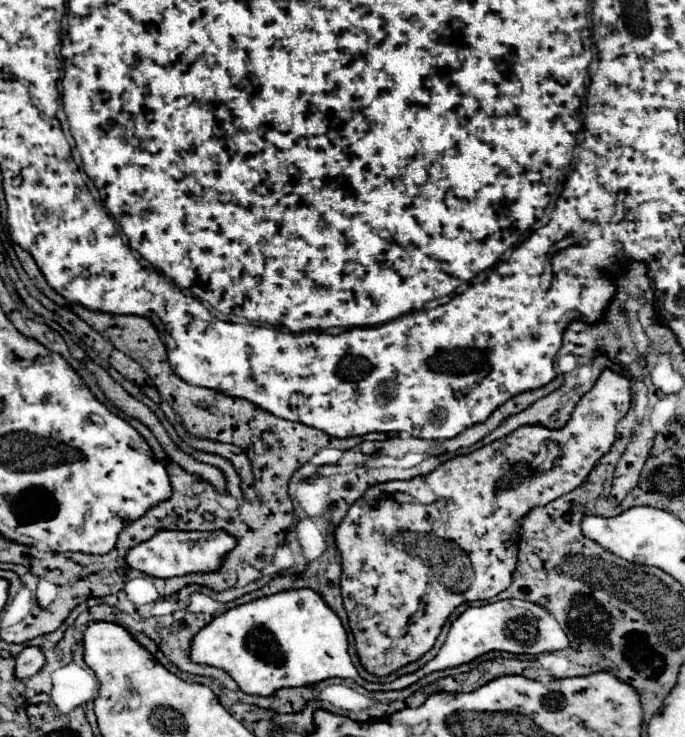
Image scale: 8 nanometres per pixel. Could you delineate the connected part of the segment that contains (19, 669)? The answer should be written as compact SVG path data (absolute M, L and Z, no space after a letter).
M26 647L18 657L16 657L16 677L32 677L38 673L46 663L46 657L40 647Z

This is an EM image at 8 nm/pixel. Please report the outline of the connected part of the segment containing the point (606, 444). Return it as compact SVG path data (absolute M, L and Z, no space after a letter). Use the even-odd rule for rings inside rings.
M604 369L594 387L578 401L562 429L522 425L514 433L496 439L482 449L476 449L468 455L458 455L438 465L428 475L404 481L404 501L396 497L384 497L380 501L364 501L364 497L360 497L354 501L338 525L334 537L341 556L340 589L344 597L344 609L348 611L358 657L366 671L382 677L420 659L432 649L446 619L458 605L476 599L492 599L500 591L508 589L518 563L516 545L520 541L520 521L534 507L544 507L584 483L596 461L614 445L616 423L628 413L628 409L630 381L620 373ZM548 441L558 443L562 455L554 461L552 469L538 471L546 457ZM454 543L460 545L464 553L468 553L472 563L454 561Z

